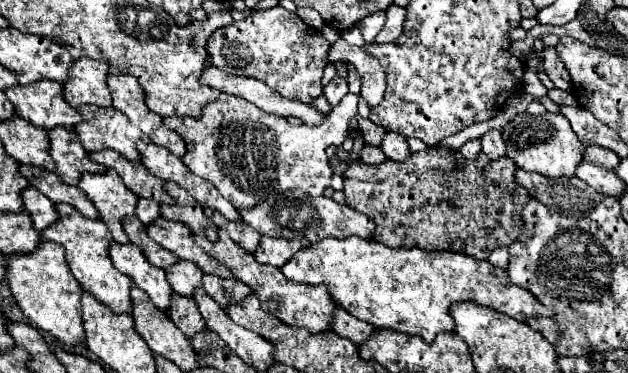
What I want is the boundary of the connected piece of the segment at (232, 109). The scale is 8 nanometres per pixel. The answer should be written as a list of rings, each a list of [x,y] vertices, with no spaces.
[[[222,93],[212,105],[208,105],[204,117],[166,117],[164,125],[186,141],[188,153],[182,161],[192,173],[210,181],[236,209],[252,209],[288,189],[300,189],[308,195],[324,195],[324,189],[330,187],[334,175],[324,151],[328,145],[344,141],[344,129],[348,129],[358,113],[358,99],[358,95],[348,93],[336,109],[330,111],[328,121],[316,129],[304,129],[304,123],[292,127],[286,117],[264,113],[250,101],[228,93]]]

